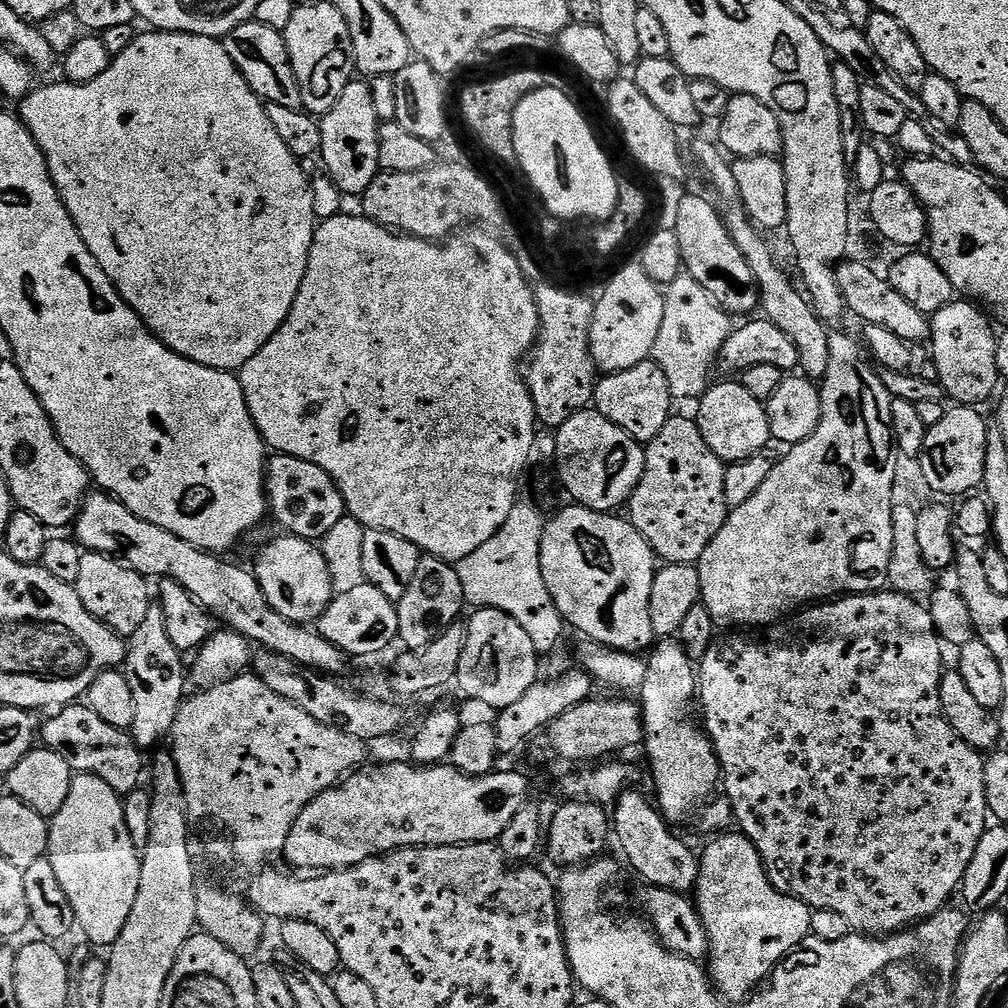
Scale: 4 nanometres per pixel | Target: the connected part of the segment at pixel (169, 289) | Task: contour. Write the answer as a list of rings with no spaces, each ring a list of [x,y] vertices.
[[[148,30],[145,36],[137,35],[132,44],[126,46],[126,50],[122,50],[122,54],[118,54],[113,59],[112,65],[102,74],[98,74],[98,78],[94,78],[85,84],[63,83],[44,84],[41,88],[40,85],[33,87],[32,91],[19,101],[18,115],[30,130],[30,134],[38,142],[40,149],[44,151],[44,157],[50,170],[50,178],[54,182],[58,194],[64,200],[70,218],[74,218],[74,226],[78,226],[78,230],[82,234],[82,242],[86,242],[90,254],[94,254],[94,258],[98,258],[98,266],[102,266],[102,270],[106,270],[106,274],[112,285],[118,290],[118,294],[140,315],[144,325],[165,346],[178,354],[182,354],[182,358],[190,358],[190,362],[198,362],[202,366],[210,366],[214,370],[222,370],[233,374],[239,373],[240,368],[246,366],[246,362],[250,362],[250,358],[254,358],[254,354],[258,354],[258,350],[262,350],[262,346],[266,346],[266,342],[270,342],[270,338],[274,338],[274,334],[280,329],[282,322],[286,322],[286,314],[290,314],[290,306],[294,306],[294,298],[298,298],[298,290],[302,286],[302,278],[306,274],[306,266],[310,258],[310,246],[316,233],[318,221],[314,214],[314,198],[312,197],[310,176],[309,173],[304,173],[304,168],[300,165],[303,163],[290,150],[290,146],[286,142],[282,142],[282,134],[278,134],[278,130],[274,130],[274,122],[270,122],[265,101],[261,100],[255,90],[248,85],[246,78],[238,70],[238,66],[232,61],[230,54],[225,50],[219,39],[210,36],[191,36],[189,32]]]

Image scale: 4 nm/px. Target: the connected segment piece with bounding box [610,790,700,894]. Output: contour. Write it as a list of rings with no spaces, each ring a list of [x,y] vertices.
[[[626,790],[620,795],[620,799],[614,805],[610,820],[614,825],[614,840],[620,843],[620,848],[624,851],[624,856],[628,859],[628,864],[644,879],[645,885],[653,888],[665,888],[685,894],[691,893],[696,886],[696,880],[700,876],[700,861],[697,853],[691,852],[674,833],[671,832],[669,821],[665,820],[659,807],[651,799],[648,800],[640,792]]]

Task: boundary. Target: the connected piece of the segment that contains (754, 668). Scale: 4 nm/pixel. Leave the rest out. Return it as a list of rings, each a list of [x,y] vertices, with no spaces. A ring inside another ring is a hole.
[[[881,590],[816,602],[763,630],[751,634],[736,630],[733,636],[717,635],[710,650],[698,662],[698,704],[704,707],[702,727],[720,760],[722,792],[732,803],[732,815],[739,831],[758,850],[770,882],[779,892],[795,896],[813,910],[821,908],[843,914],[853,933],[877,938],[927,920],[945,907],[952,895],[957,895],[966,866],[970,866],[970,858],[974,858],[974,850],[978,850],[978,842],[990,820],[985,757],[970,747],[944,717],[940,677],[946,671],[945,649],[927,607],[918,601],[902,592]]]

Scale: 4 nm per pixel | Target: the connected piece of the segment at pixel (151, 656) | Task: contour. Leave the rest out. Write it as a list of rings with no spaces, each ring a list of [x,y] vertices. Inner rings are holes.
[[[150,606],[146,610],[146,618],[142,626],[127,637],[126,651],[122,671],[130,682],[130,691],[134,693],[134,722],[130,735],[136,747],[141,750],[155,749],[172,735],[172,727],[178,718],[180,705],[186,699],[184,680],[186,684],[185,657],[170,640],[166,632],[166,614],[158,606]]]

